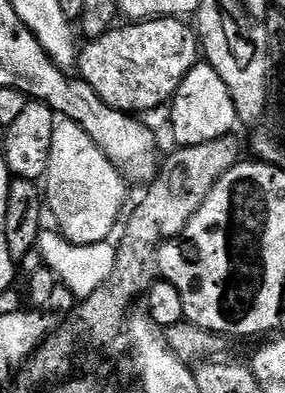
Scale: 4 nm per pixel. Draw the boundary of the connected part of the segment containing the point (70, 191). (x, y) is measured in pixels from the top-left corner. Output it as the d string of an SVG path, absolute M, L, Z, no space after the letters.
M66 120L56 121L53 148L49 148L46 182L46 209L50 216L55 217L57 230L72 244L97 244L108 241L116 233L124 213L123 205L127 202L129 183L103 155L101 148L97 148L83 126Z

